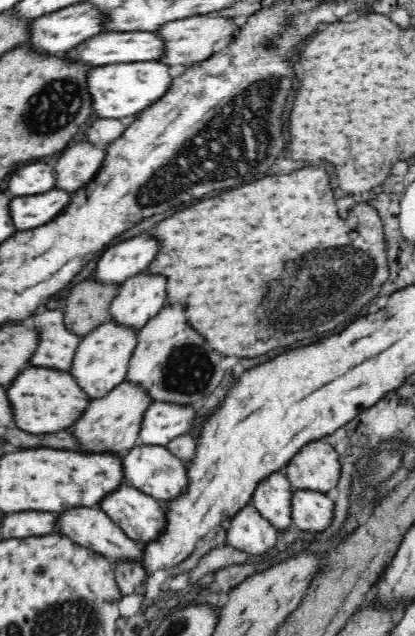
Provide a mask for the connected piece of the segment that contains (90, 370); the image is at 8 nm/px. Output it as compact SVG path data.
M109 320L97 326L79 341L69 372L75 376L77 384L85 390L89 398L93 400L104 398L126 380L126 372L137 344L137 336L137 330L131 330L130 326L119 326Z

